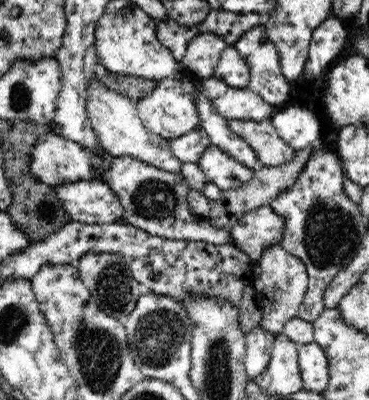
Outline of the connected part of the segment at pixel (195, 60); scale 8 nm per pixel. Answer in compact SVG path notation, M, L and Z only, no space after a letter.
M201 33L187 43L187 51L180 61L181 71L190 78L211 78L222 51L229 43L213 33Z

